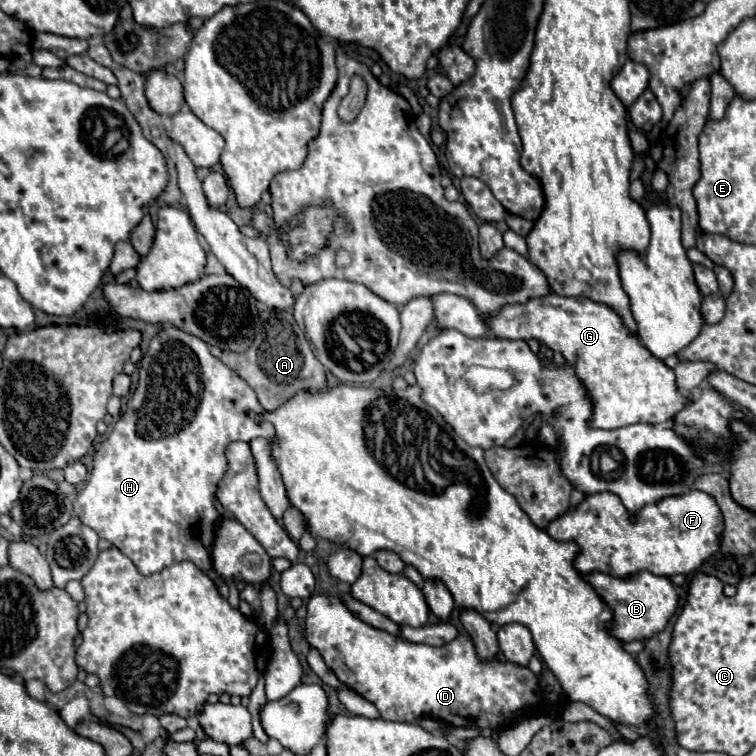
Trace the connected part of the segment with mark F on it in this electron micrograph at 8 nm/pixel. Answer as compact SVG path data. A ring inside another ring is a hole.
M688 491L684 497L664 497L656 505L644 505L640 513L636 513L636 521L628 521L628 509L620 505L620 497L614 493L592 493L592 497L584 497L576 507L570 507L564 515L550 521L546 533L558 541L574 541L580 547L580 553L574 559L574 569L580 573L602 571L616 577L626 577L638 571L650 571L654 575L690 575L694 573L710 555L718 551L718 535L722 531L722 515L716 507L716 501L702 491Z

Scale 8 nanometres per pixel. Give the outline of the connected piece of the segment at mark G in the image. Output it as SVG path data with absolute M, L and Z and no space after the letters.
M548 293L548 297L536 297L532 301L526 301L524 305L504 305L504 309L496 313L496 317L492 315L484 317L492 321L492 333L488 333L488 337L522 339L522 341L536 339L554 353L562 353L566 365L572 365L576 369L576 377L588 391L588 397L592 397L592 417L588 419L588 423L596 429L618 429L636 423L650 423L650 425L668 423L688 403L688 399L682 397L676 389L674 371L666 367L660 359L656 359L638 341L638 337L634 337L622 325L622 319L604 303L594 303L586 297L562 297L556 293Z

